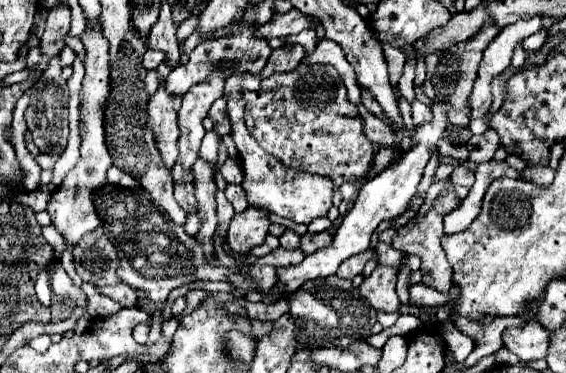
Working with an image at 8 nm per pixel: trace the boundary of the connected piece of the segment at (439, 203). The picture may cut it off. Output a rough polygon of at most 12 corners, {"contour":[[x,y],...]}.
{"contour":[[454,187],[391,246],[421,258],[423,284],[447,294],[453,270],[441,248],[443,218],[461,206]]}

